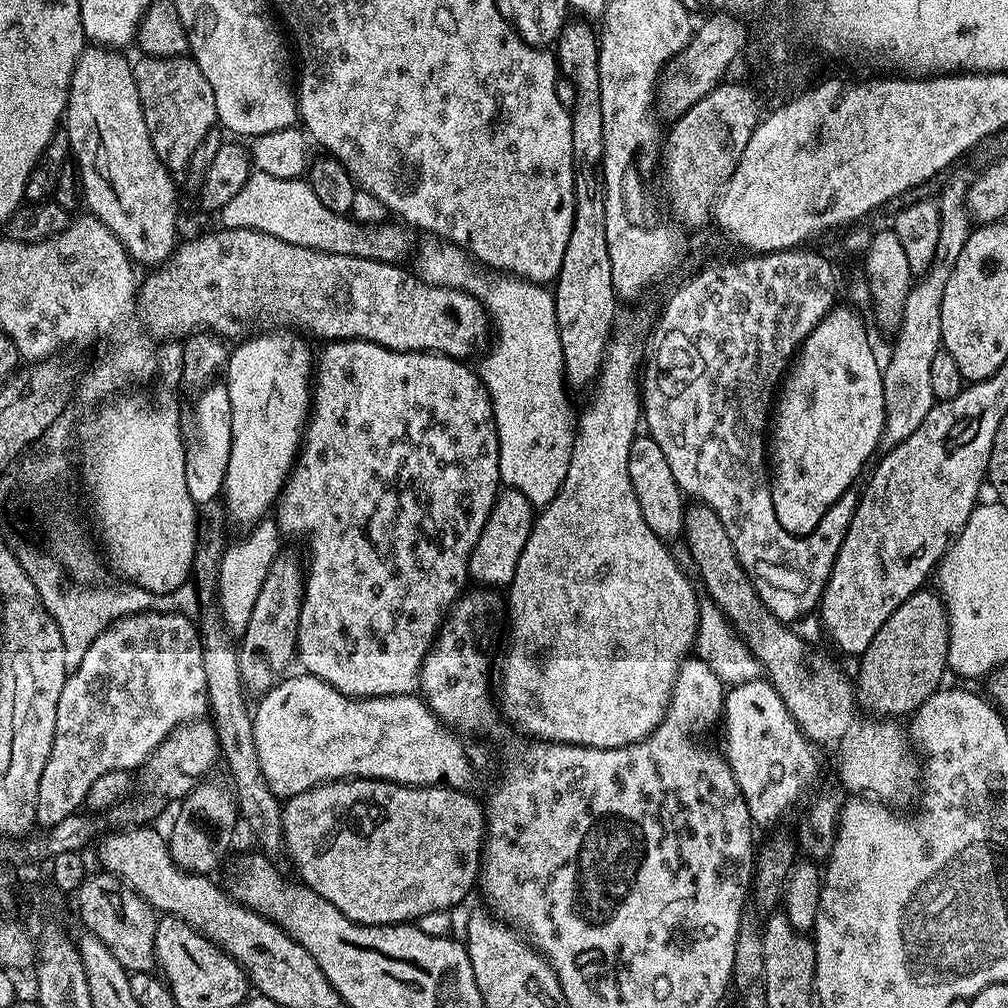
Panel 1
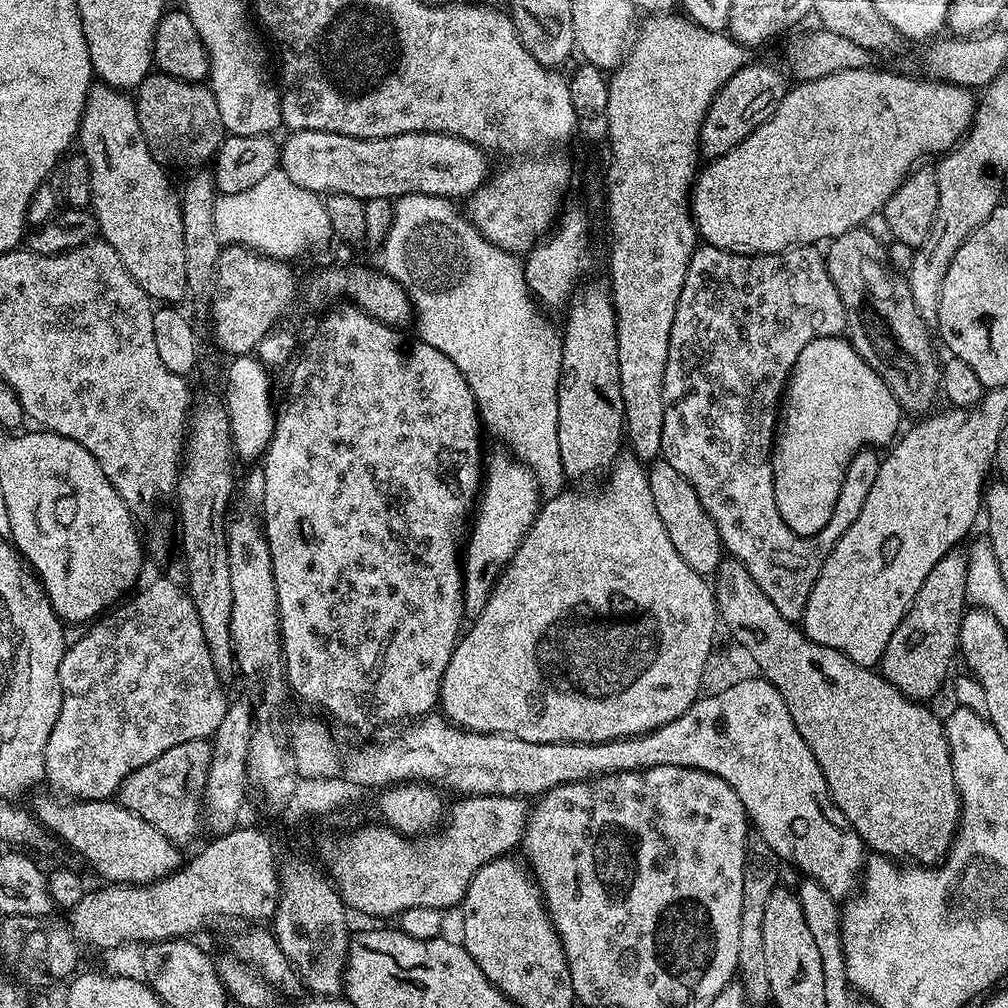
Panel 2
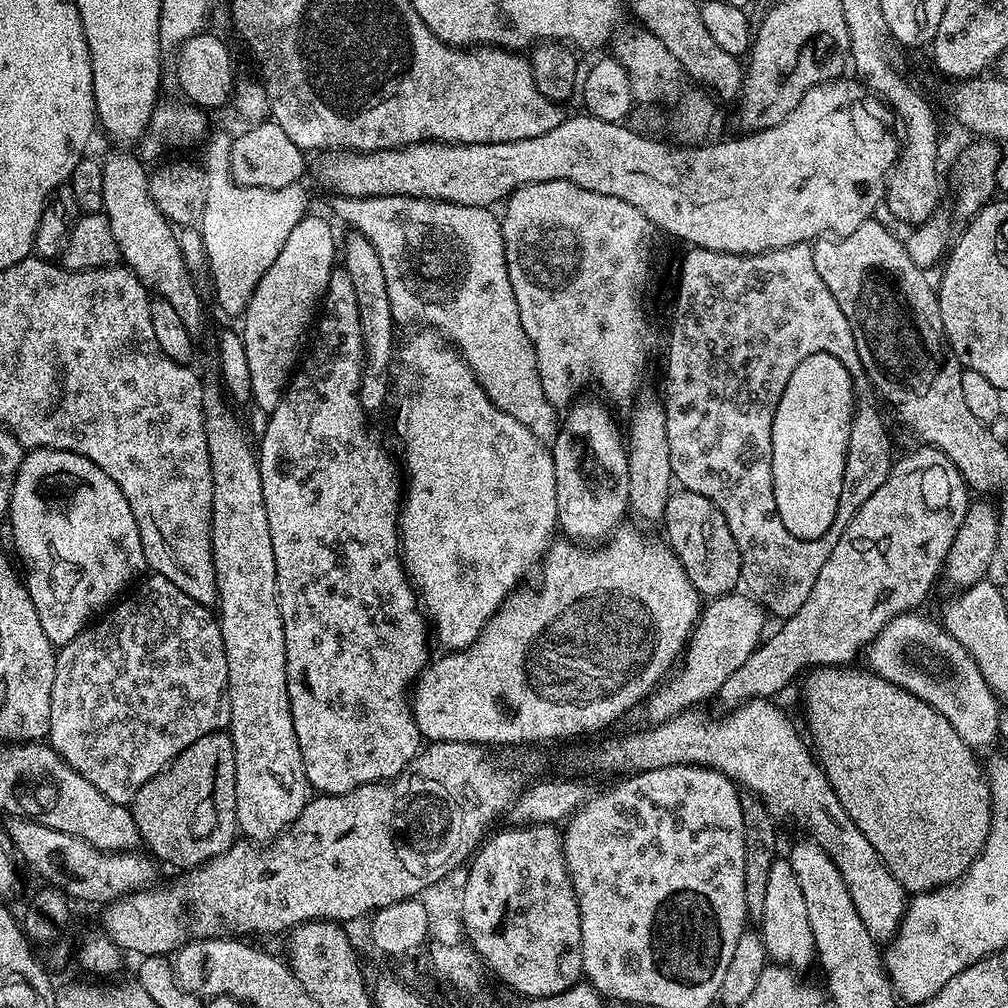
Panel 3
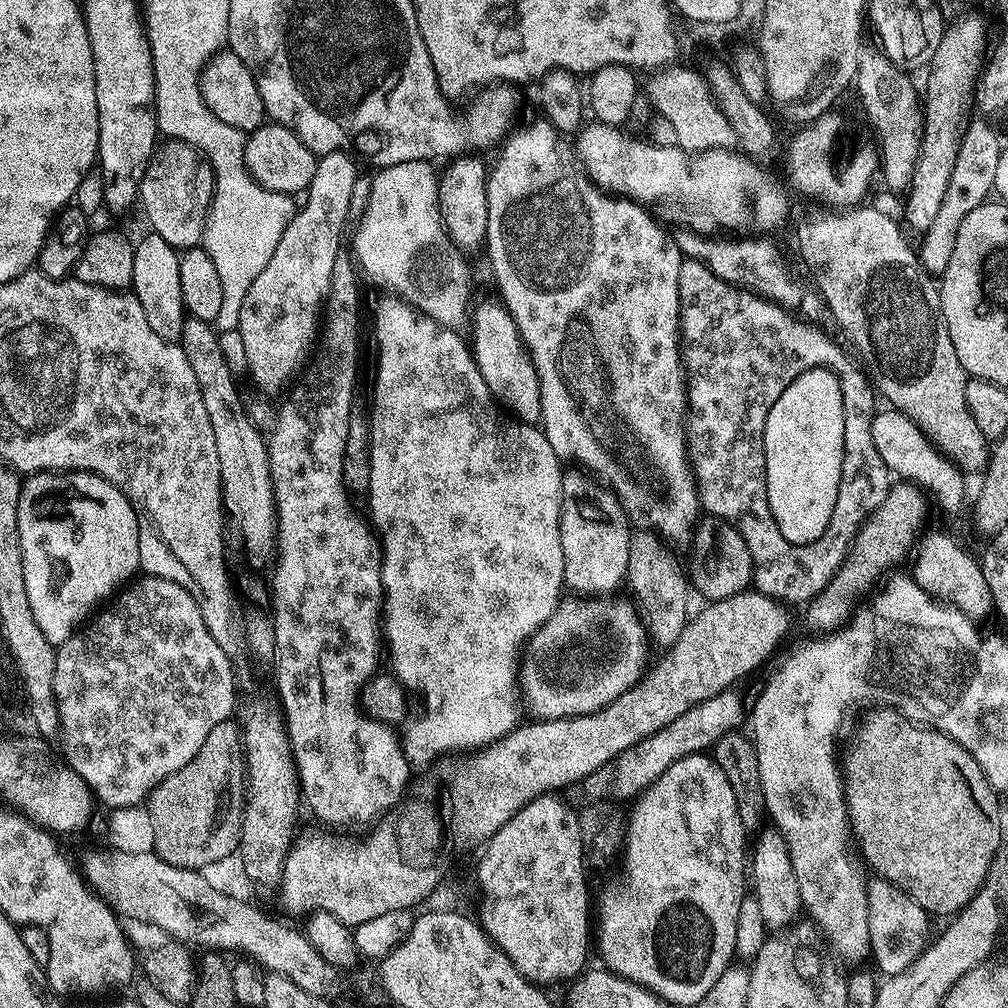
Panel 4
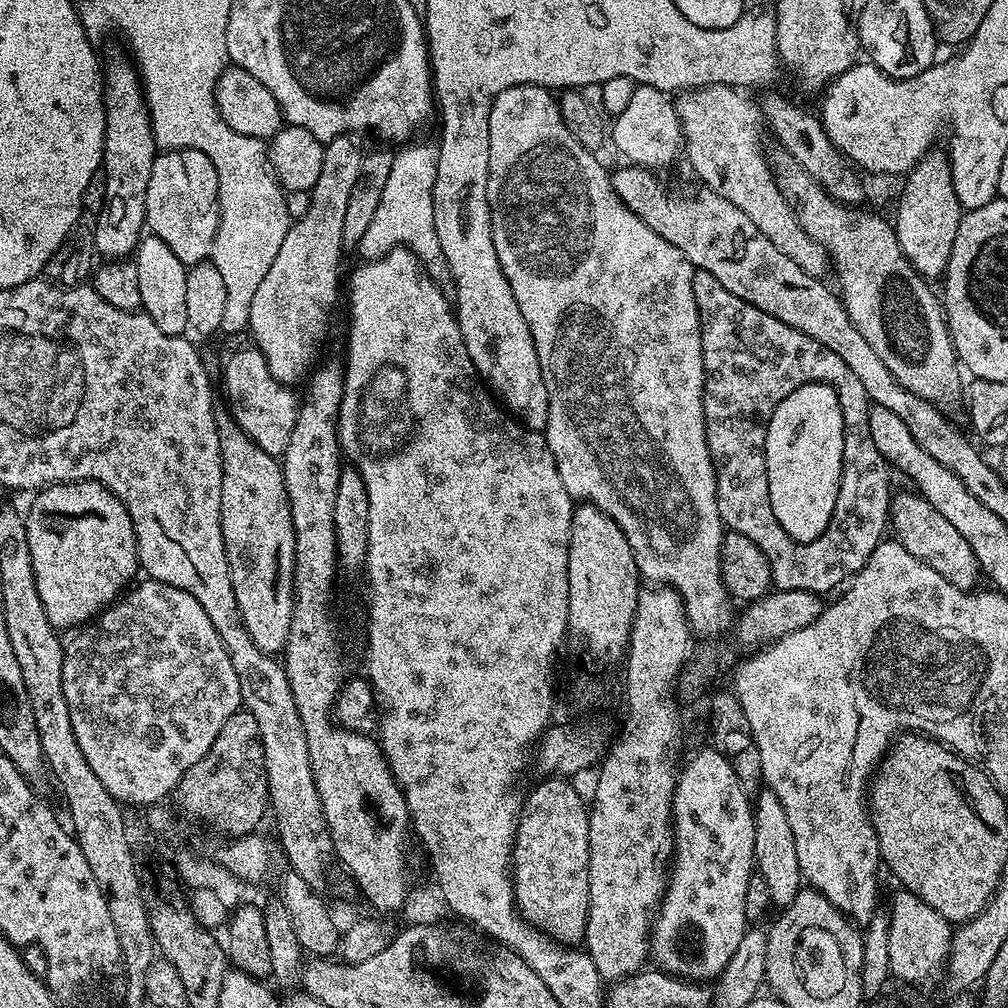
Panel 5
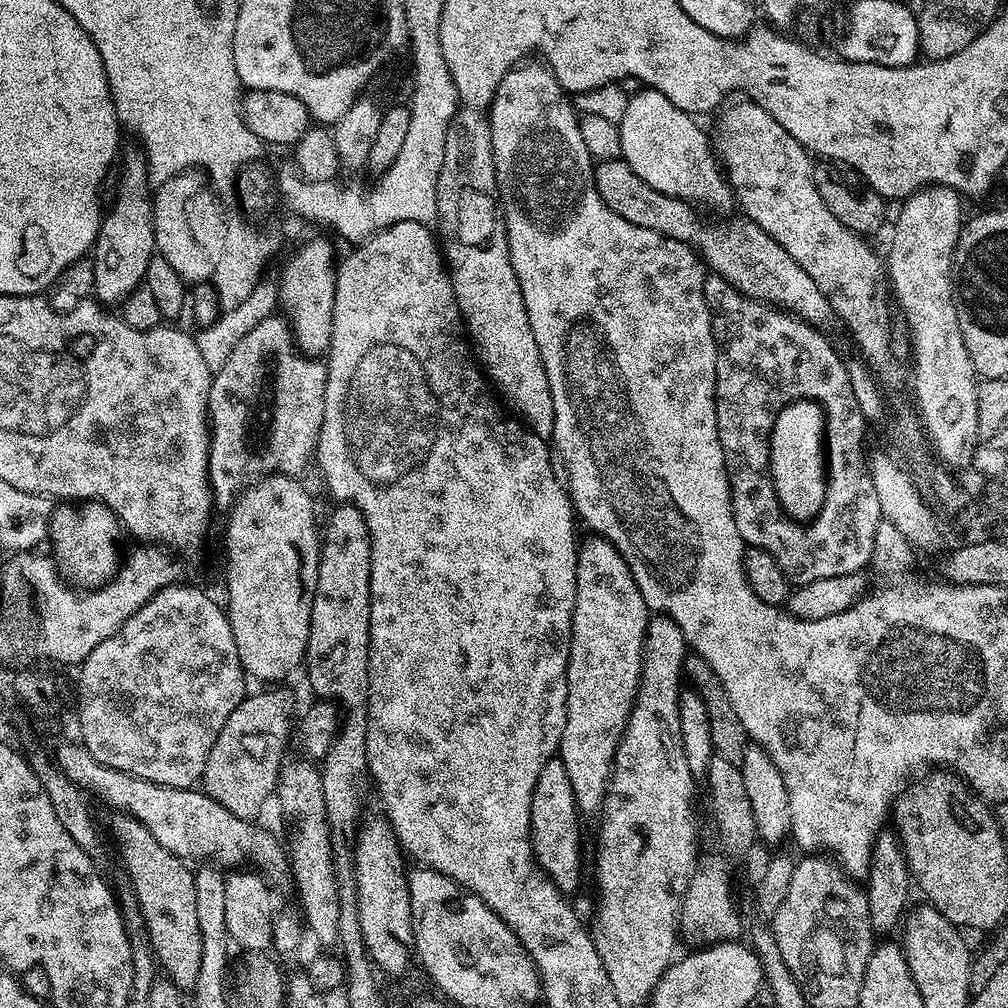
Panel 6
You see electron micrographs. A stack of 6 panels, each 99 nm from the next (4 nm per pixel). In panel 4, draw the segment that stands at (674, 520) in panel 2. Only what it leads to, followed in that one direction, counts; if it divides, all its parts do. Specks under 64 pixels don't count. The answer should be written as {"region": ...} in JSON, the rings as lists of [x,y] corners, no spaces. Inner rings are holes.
{"region":[[[705,515],[703,519],[695,525],[697,528],[692,536],[692,557],[686,560],[691,587],[695,591],[697,588],[708,602],[749,591],[752,584],[752,559],[742,534],[738,534],[732,524],[718,520],[715,516]]]}

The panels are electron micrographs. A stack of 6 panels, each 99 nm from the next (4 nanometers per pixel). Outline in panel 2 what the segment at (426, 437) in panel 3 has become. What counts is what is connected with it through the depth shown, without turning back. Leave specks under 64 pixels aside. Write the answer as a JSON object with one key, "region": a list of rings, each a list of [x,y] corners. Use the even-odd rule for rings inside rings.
{"region":[[[504,450],[494,453],[489,460],[487,457],[482,472],[482,487],[470,520],[470,531],[462,548],[464,611],[469,617],[474,618],[482,606],[486,606],[498,573],[514,558],[524,535],[540,513],[541,503],[540,487],[526,465]]]}

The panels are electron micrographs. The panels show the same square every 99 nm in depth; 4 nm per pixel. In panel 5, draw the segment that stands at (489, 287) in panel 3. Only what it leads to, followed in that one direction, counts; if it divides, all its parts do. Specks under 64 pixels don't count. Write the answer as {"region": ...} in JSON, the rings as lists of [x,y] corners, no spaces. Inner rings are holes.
{"region":[[[409,143],[401,147],[392,160],[392,169],[384,180],[380,201],[360,236],[360,252],[365,261],[385,256],[392,248],[409,248],[420,260],[425,272],[433,280],[440,282],[448,276],[448,263],[444,261],[442,246],[434,230],[434,210],[432,195],[436,181],[437,145]]]}

